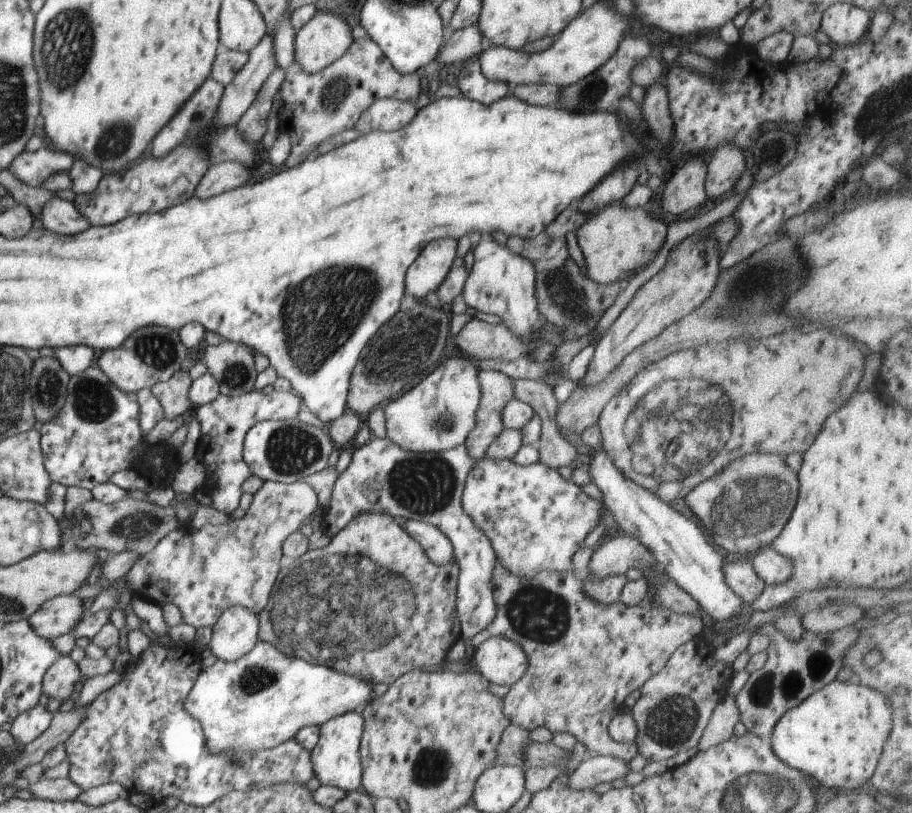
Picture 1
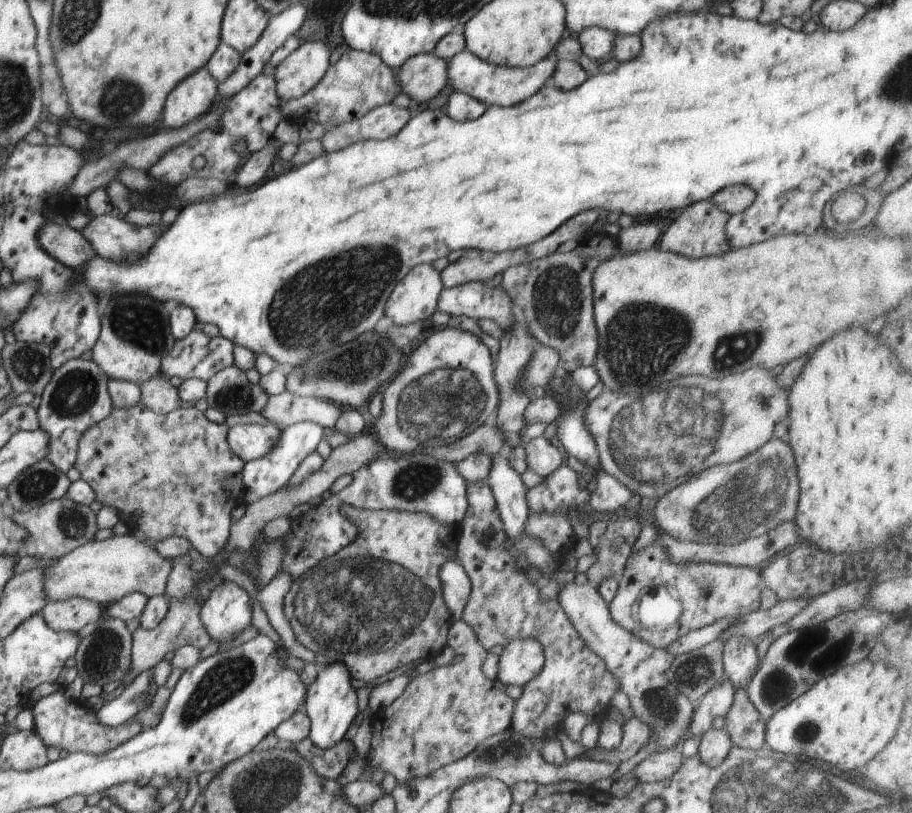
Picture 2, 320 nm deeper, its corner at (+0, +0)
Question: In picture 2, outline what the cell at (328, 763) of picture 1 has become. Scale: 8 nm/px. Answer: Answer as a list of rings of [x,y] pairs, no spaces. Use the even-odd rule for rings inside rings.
[[[336,661],[328,663],[324,669],[318,669],[316,679],[307,686],[304,707],[311,724],[309,737],[316,747],[329,749],[338,744],[343,740],[350,724],[360,715],[357,690],[352,687],[350,679],[347,666]]]

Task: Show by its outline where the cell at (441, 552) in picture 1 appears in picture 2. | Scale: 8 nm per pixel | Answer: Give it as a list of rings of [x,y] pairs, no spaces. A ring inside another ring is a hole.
[[[445,562],[439,572],[443,586],[443,599],[452,621],[460,621],[471,593],[471,580],[459,562]]]

